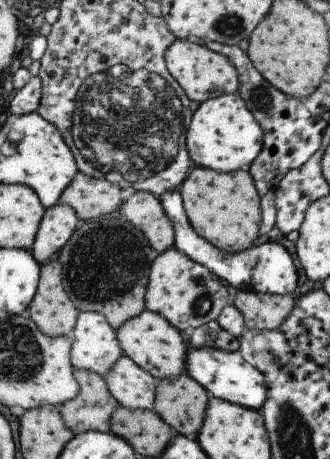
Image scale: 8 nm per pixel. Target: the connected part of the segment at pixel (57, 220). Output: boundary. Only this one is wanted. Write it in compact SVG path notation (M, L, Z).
M57 202L44 209L30 248L31 255L39 265L56 256L71 237L77 220L75 212L68 205Z

